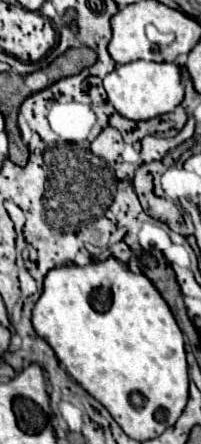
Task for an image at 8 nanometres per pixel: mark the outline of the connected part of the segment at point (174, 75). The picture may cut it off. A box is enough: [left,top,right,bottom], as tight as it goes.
[104,61,184,121]

